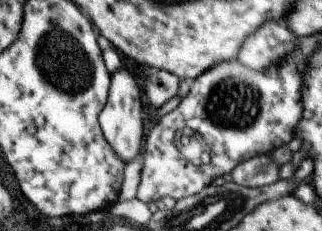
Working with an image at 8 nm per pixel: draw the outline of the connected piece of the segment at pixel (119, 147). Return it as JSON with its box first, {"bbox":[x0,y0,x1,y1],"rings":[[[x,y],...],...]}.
{"bbox":[99,67,147,163],"rings":[[[122,67],[112,74],[109,100],[104,111],[99,115],[99,122],[103,127],[103,132],[112,144],[112,147],[123,157],[125,163],[130,163],[144,145],[144,129],[146,129],[147,103],[145,96],[140,93],[140,87],[132,73]]]}

